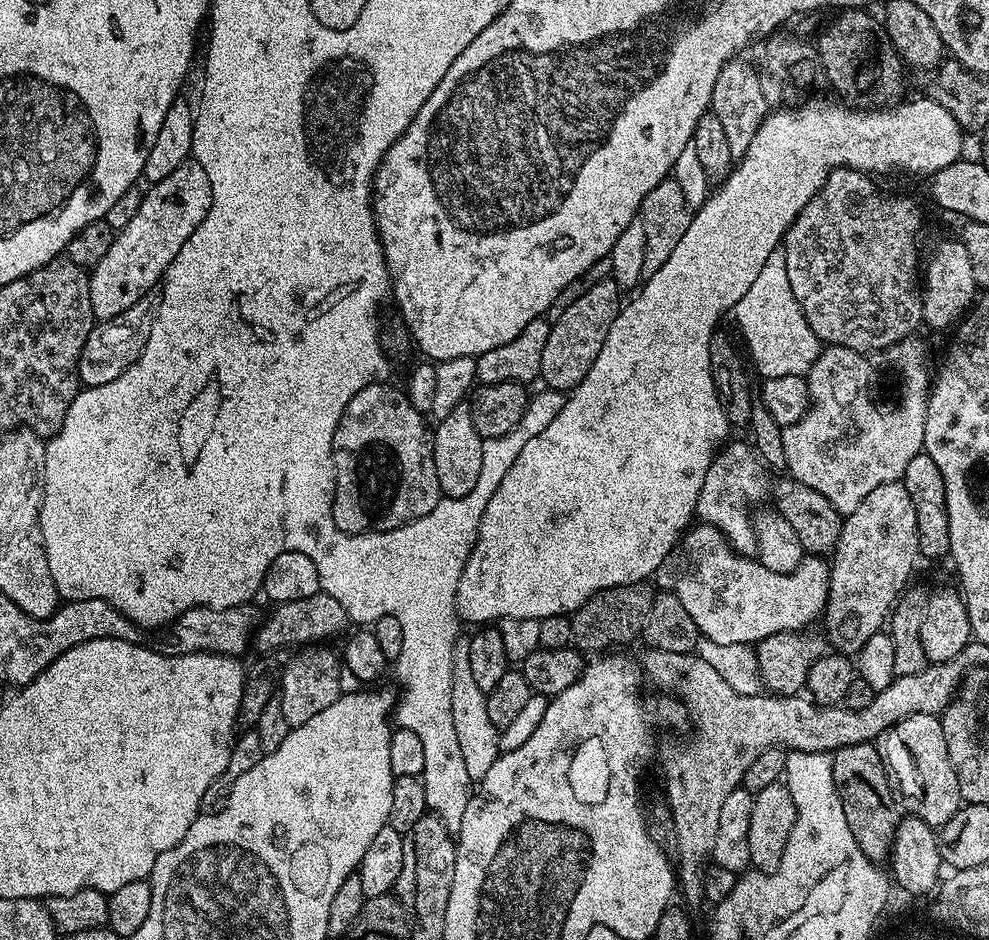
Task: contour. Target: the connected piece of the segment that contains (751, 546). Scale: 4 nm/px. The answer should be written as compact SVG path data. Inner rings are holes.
M747 442L727 443L714 457L707 471L702 490L698 494L696 516L706 524L714 525L727 538L736 552L753 555L756 551L756 532L752 526L752 509L770 492L769 473L755 449Z

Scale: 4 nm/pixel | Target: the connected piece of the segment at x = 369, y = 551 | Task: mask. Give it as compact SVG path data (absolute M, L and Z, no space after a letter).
M545 387L543 391L537 396L535 393L529 399L528 408L522 414L518 426L510 430L510 434L484 441L482 474L478 474L478 486L474 486L470 494L462 498L442 498L430 514L389 532L363 532L353 536L349 532L340 532L340 544L348 544L348 552L340 552L340 560L332 560L332 576L320 576L320 591L342 602L348 612L349 621L356 623L357 620L360 623L357 625L364 626L383 616L398 618L402 626L402 654L394 661L394 672L396 668L397 678L404 683L404 697L401 700L399 697L395 705L394 720L399 727L414 730L414 734L418 734L418 739L422 741L426 753L426 766L422 777L426 802L428 808L439 816L453 834L460 831L462 814L466 814L468 800L474 791L474 781L466 772L465 759L462 758L461 747L458 746L454 717L451 714L452 659L457 637L462 632L461 621L456 615L458 582L476 541L482 514L486 514L486 502L490 502L494 490L498 490L498 482L506 478L506 470L514 466L514 458L522 454L522 446L526 446L526 442L530 442L534 434L542 434L542 430L546 430L546 426L550 426L550 422L558 418L558 410L562 410L565 393L550 387Z

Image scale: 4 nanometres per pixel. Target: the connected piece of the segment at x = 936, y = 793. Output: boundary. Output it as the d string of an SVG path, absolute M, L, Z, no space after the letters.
M910 714L910 718L902 718L884 733L882 755L895 791L911 815L922 818L934 830L954 818L962 806L962 776L952 761L951 748L946 746L939 715Z

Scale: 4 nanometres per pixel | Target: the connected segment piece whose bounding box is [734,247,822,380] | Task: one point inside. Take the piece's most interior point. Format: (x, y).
(780, 343)

